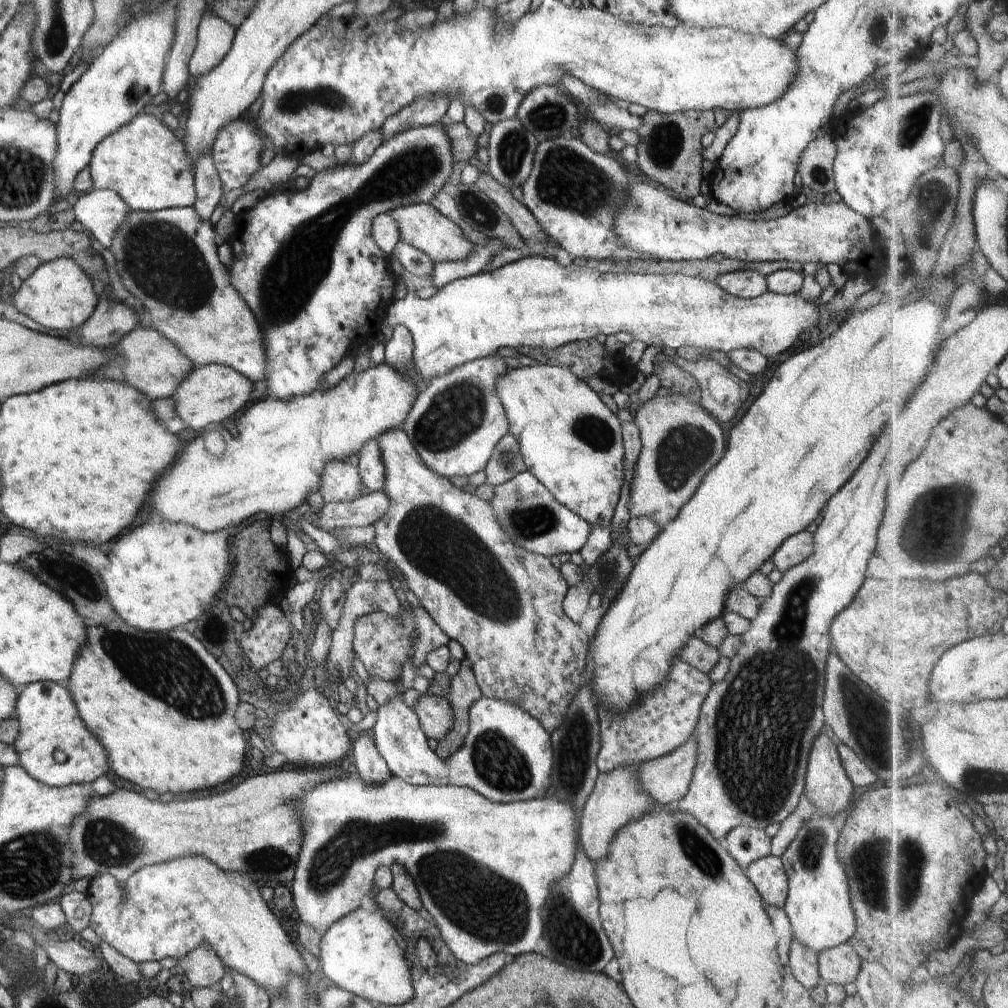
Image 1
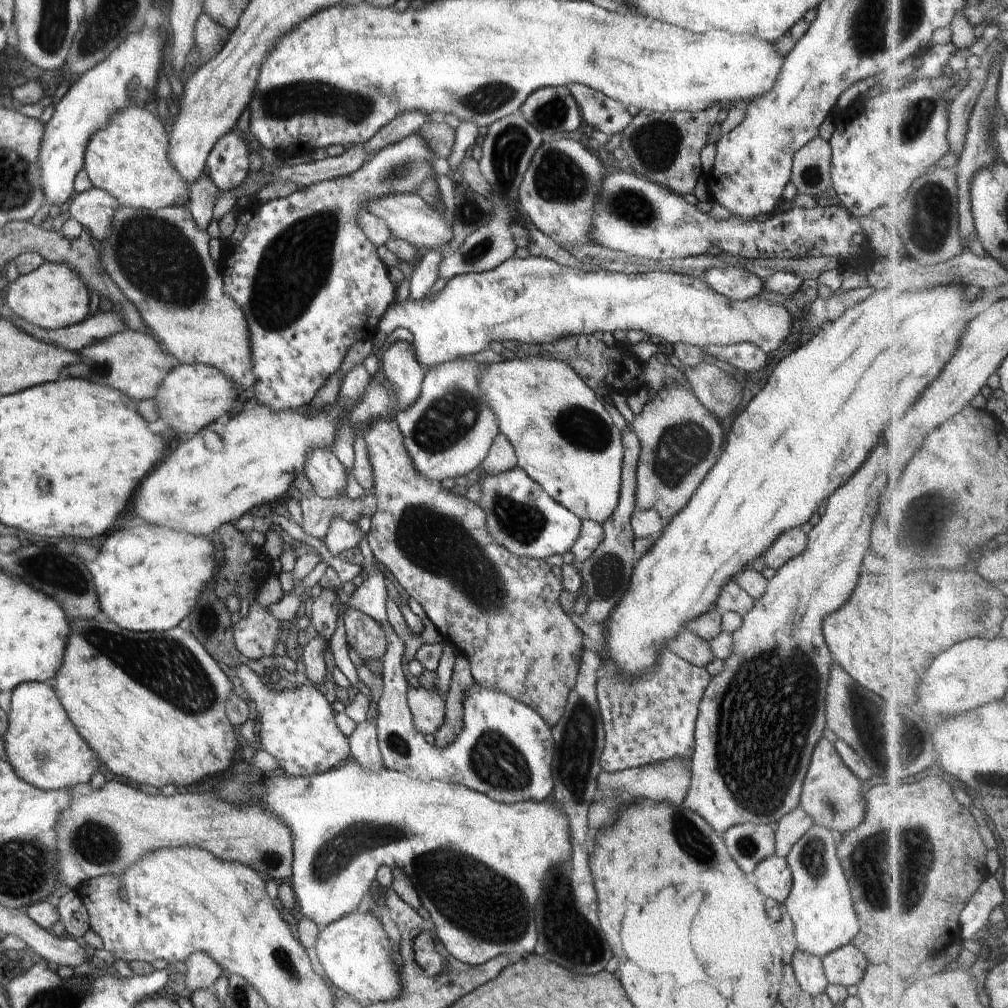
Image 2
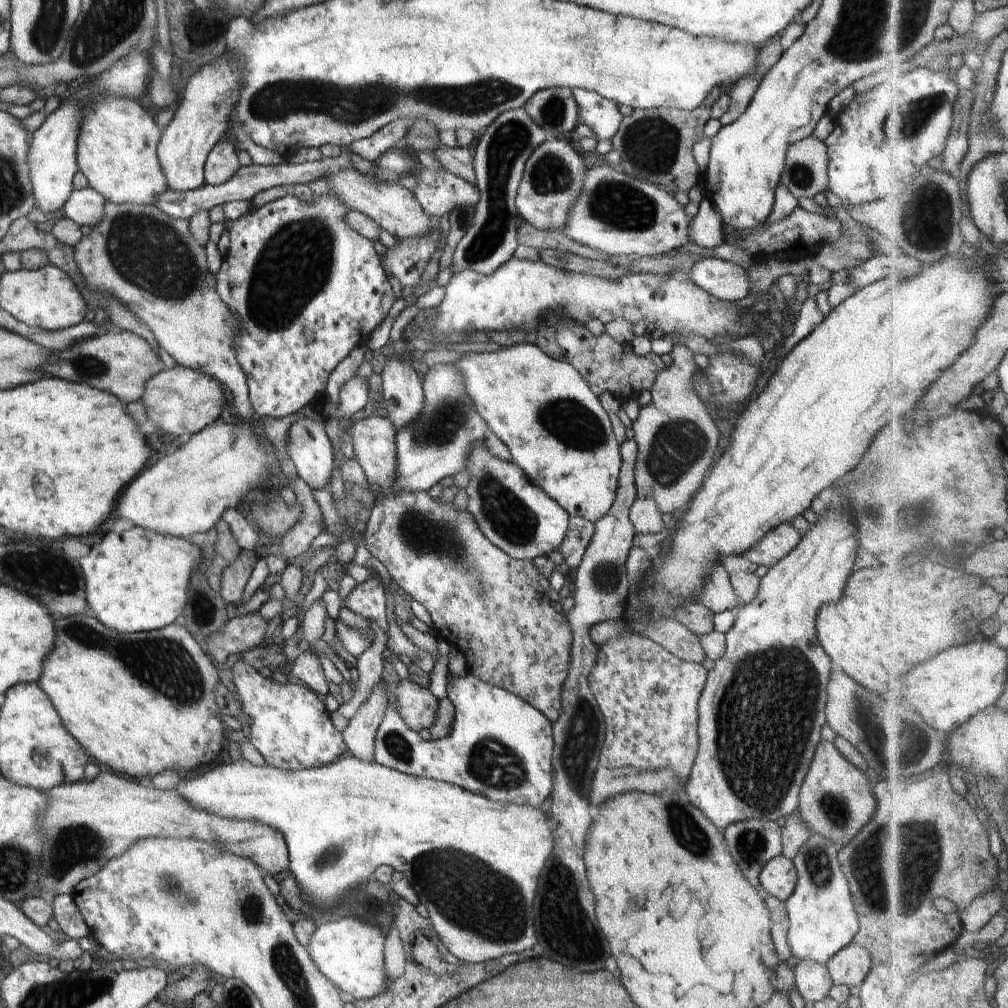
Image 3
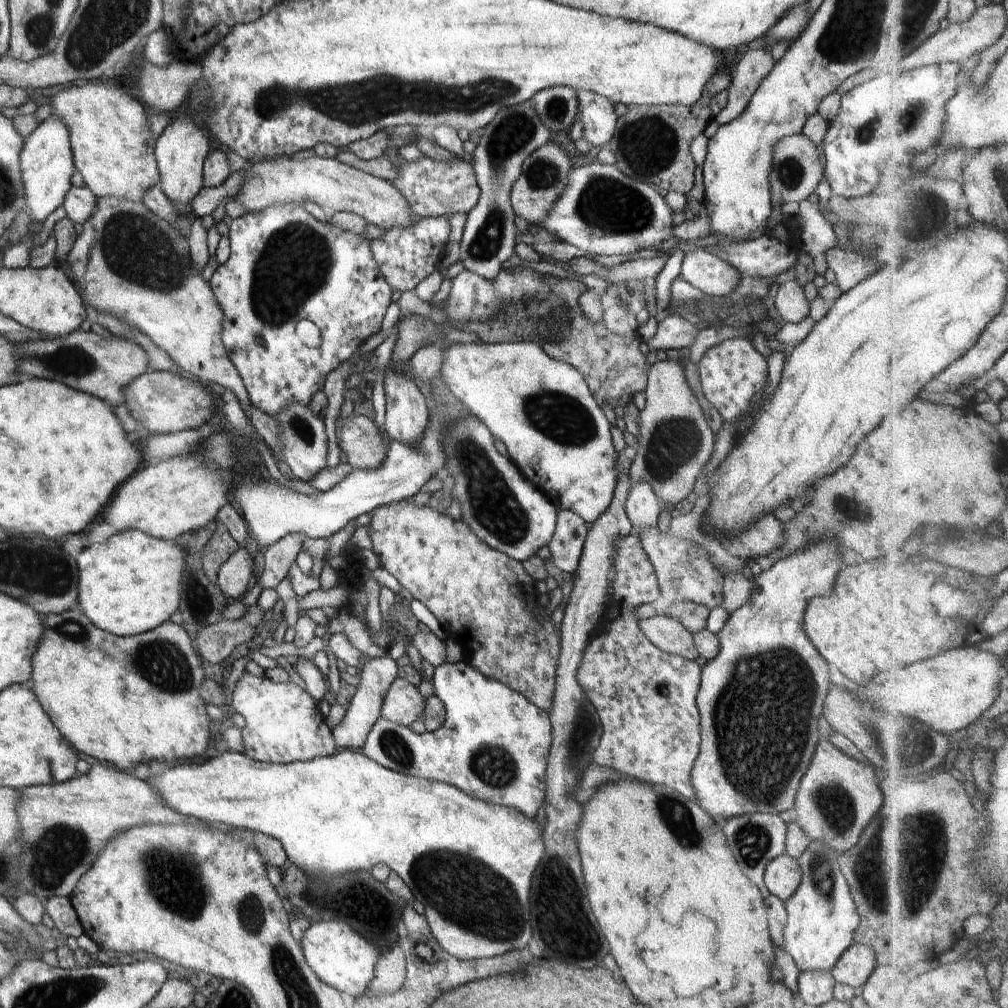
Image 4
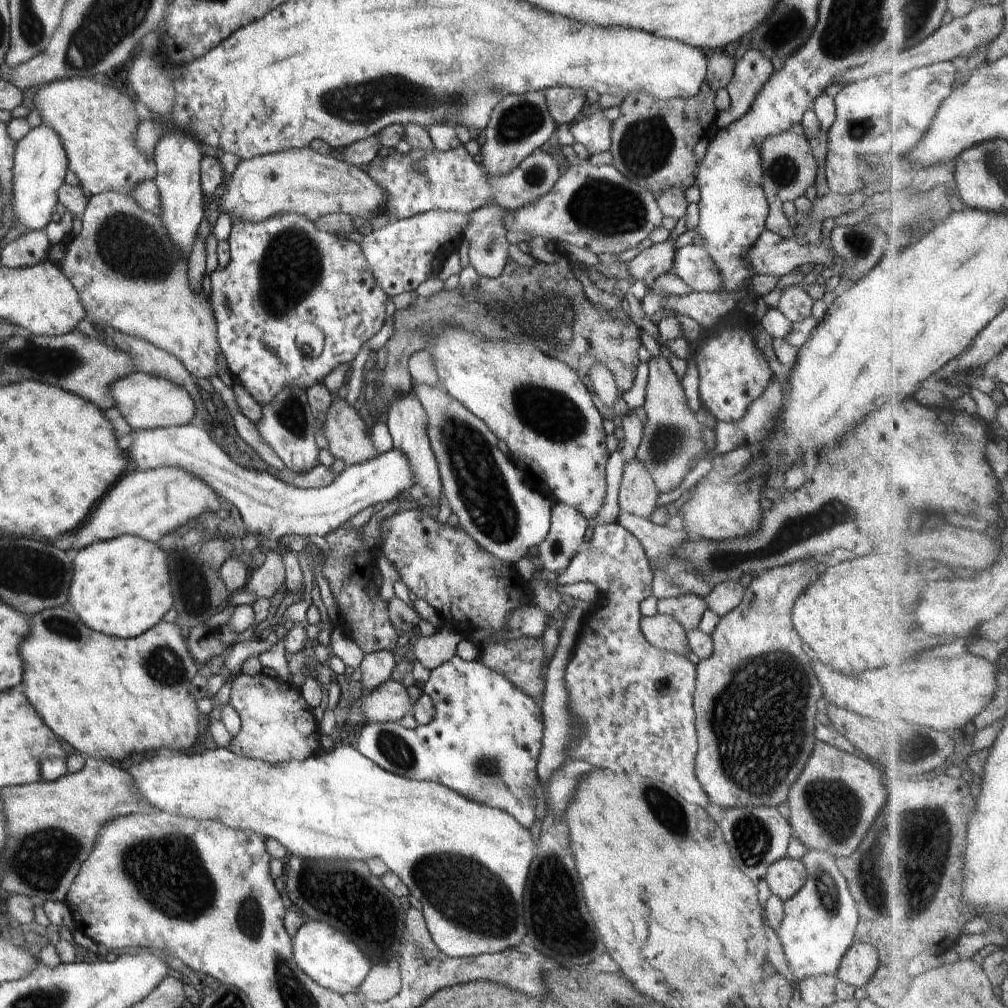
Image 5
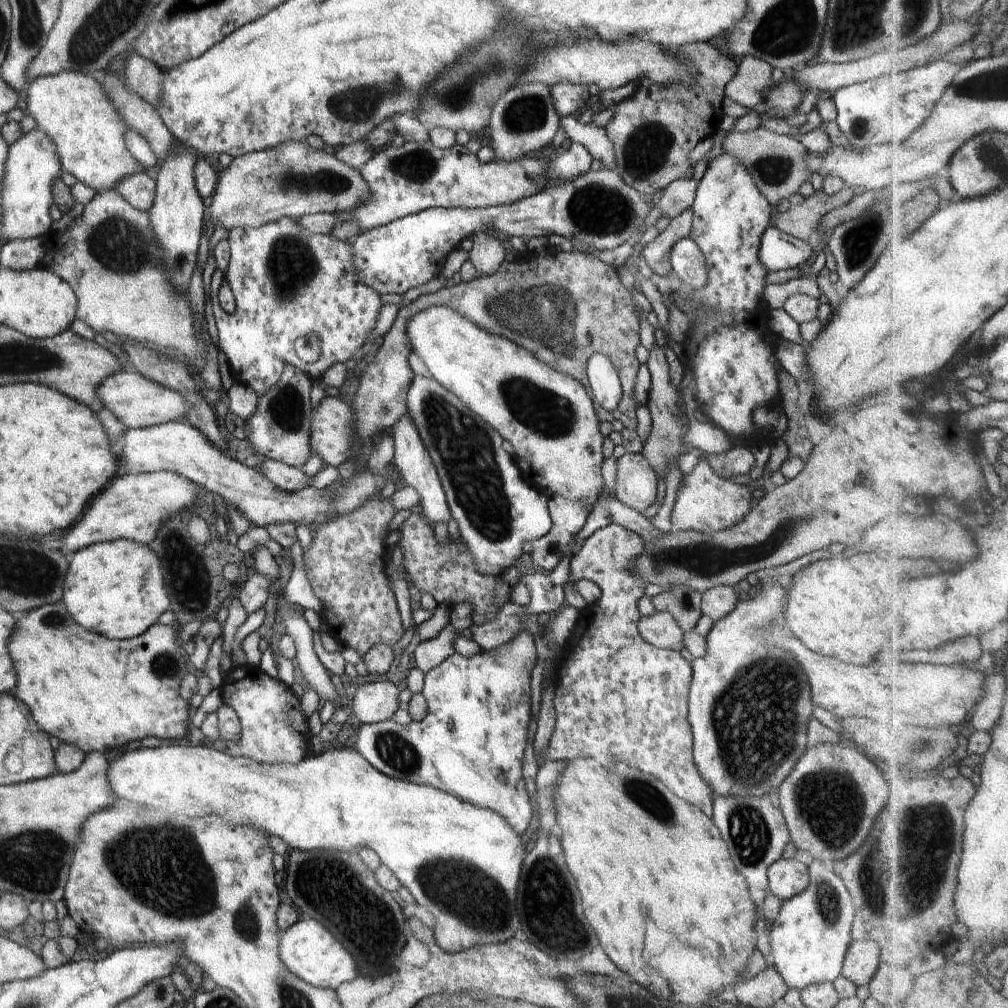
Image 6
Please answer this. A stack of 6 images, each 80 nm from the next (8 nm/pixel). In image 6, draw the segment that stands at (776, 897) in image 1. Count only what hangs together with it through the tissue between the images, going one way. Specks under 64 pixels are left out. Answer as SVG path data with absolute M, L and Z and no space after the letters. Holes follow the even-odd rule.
M782 857L767 868L769 892L787 901L800 894L813 881L809 868L798 859Z

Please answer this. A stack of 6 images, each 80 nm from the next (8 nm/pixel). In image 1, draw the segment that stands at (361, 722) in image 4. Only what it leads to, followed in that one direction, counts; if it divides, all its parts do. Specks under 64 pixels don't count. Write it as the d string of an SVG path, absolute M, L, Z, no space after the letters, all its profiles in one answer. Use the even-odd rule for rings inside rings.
M370 732L360 736L352 744L349 756L348 765L370 785L379 785L392 775L386 761L380 756Z

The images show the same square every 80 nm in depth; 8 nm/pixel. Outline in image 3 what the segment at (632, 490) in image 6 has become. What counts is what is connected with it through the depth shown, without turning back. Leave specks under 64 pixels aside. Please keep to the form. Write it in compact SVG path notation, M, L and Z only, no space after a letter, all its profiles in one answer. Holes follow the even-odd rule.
M652 497L637 498L630 509L629 517L635 532L644 535L662 532L667 525L667 518L662 516Z

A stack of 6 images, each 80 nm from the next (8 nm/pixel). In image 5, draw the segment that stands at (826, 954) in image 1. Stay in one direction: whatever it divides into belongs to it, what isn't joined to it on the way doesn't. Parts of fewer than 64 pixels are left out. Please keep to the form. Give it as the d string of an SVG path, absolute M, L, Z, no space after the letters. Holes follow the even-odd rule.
M854 942L842 957L835 975L840 982L853 986L860 993L880 964L874 945Z

